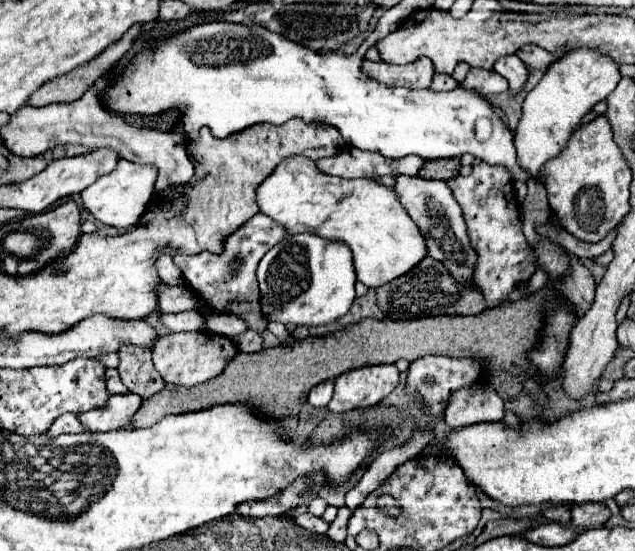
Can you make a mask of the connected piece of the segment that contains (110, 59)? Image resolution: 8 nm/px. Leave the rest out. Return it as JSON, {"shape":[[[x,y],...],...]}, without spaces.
{"shape":[[[133,25],[123,39],[113,43],[101,57],[95,57],[91,63],[83,65],[77,71],[71,71],[71,75],[63,75],[55,79],[53,83],[45,83],[29,101],[29,105],[51,105],[51,103],[69,103],[79,99],[103,73],[107,73],[133,45],[135,37],[141,33],[143,25]]]}

